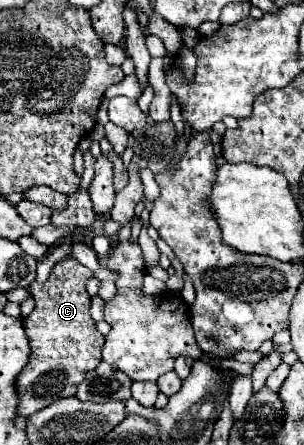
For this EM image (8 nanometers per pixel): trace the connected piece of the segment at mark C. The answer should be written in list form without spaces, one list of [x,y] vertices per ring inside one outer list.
[[[66,257],[52,269],[46,283],[38,285],[34,281],[30,285],[36,309],[24,319],[32,353],[28,365],[16,379],[18,393],[22,395],[18,407],[20,415],[30,417],[56,399],[76,395],[76,387],[84,375],[102,361],[100,349],[104,337],[98,333],[96,323],[90,317],[90,295],[86,291],[86,283],[92,277],[94,273],[80,265],[78,259]]]

